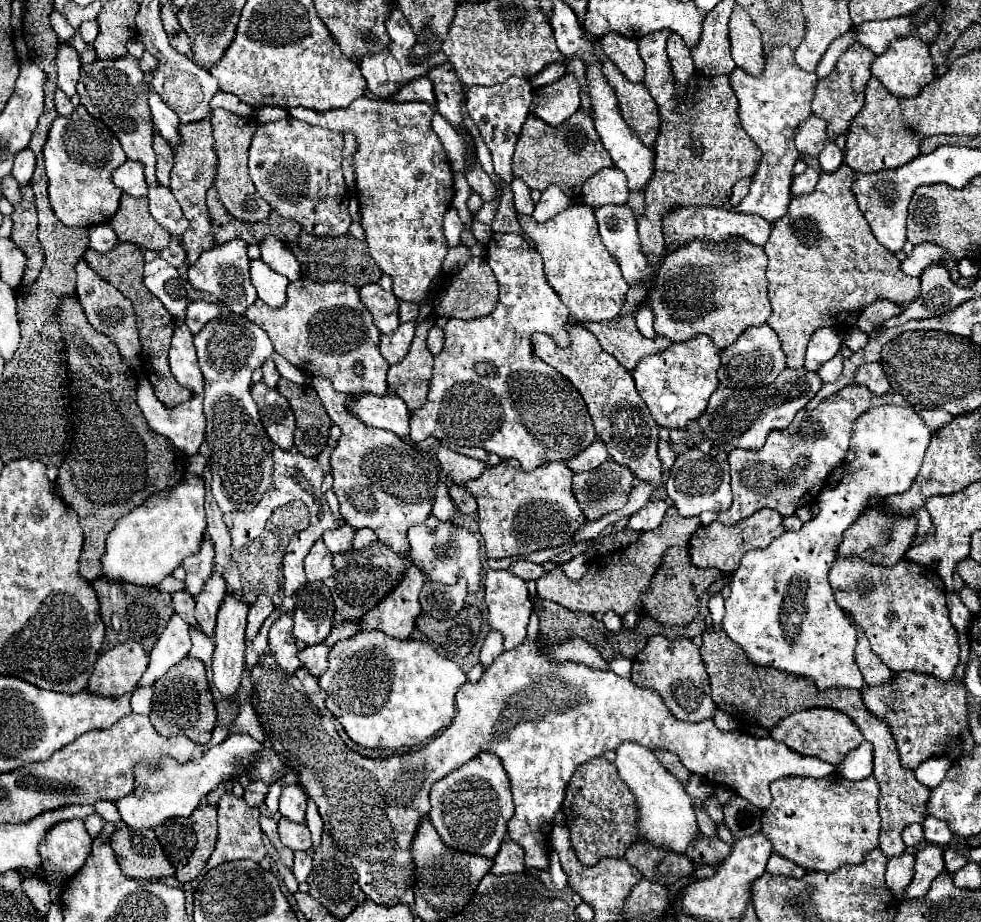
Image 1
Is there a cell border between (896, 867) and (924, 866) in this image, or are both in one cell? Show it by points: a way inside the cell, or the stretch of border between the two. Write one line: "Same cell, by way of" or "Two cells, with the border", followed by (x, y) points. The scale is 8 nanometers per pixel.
Two cells, with the border (904, 899), (904, 891), (907, 890), (907, 888), (911, 885), (911, 880), (915, 875), (914, 856)

